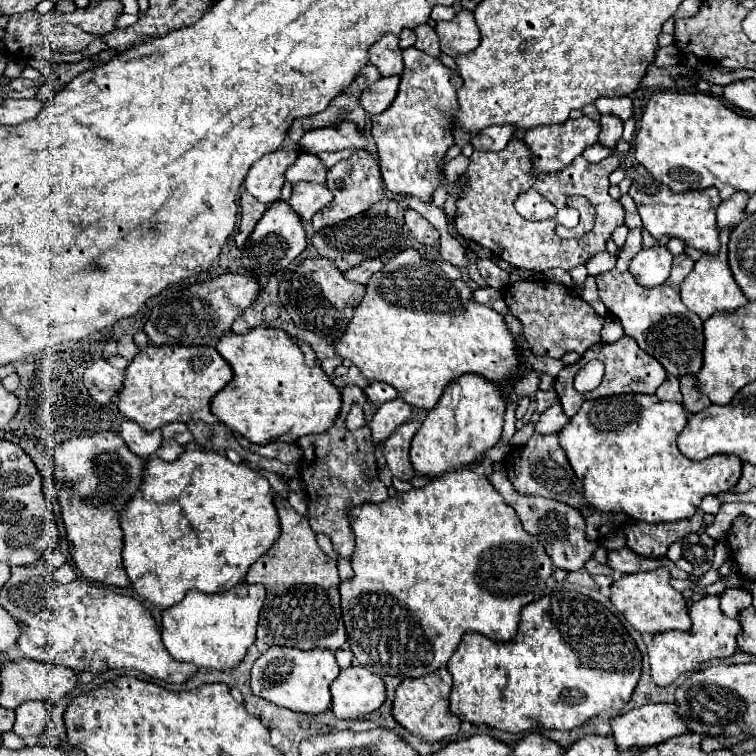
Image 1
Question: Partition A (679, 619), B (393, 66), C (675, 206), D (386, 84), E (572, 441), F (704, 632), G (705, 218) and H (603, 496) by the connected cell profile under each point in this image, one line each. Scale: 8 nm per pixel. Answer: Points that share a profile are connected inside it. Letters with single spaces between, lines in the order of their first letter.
A
B
C G
D
E H
F

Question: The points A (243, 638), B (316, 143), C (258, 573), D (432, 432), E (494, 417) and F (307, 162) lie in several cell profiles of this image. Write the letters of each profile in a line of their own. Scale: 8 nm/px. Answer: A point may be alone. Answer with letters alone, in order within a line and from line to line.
A
B
C
D E
F

